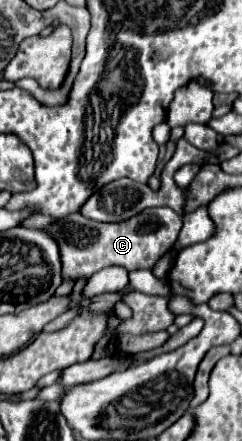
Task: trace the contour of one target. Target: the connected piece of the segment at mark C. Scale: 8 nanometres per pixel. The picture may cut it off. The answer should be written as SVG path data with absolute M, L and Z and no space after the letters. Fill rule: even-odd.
M146 208L138 216L124 222L96 222L74 212L66 218L54 220L46 232L58 242L62 260L62 278L80 280L90 278L94 272L108 266L122 266L128 272L140 268L154 268L156 260L164 256L178 240L182 228L182 218L172 212L172 208Z

